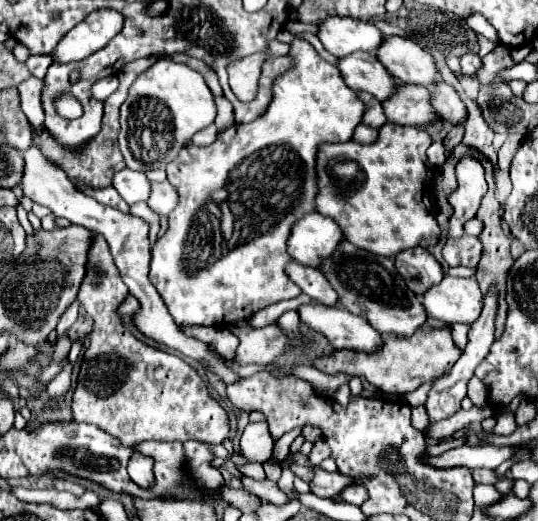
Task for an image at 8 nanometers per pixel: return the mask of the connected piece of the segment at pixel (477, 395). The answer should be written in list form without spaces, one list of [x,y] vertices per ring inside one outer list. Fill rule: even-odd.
[[[473,376],[467,385],[467,396],[475,406],[481,407],[488,400],[488,387],[480,379]]]

